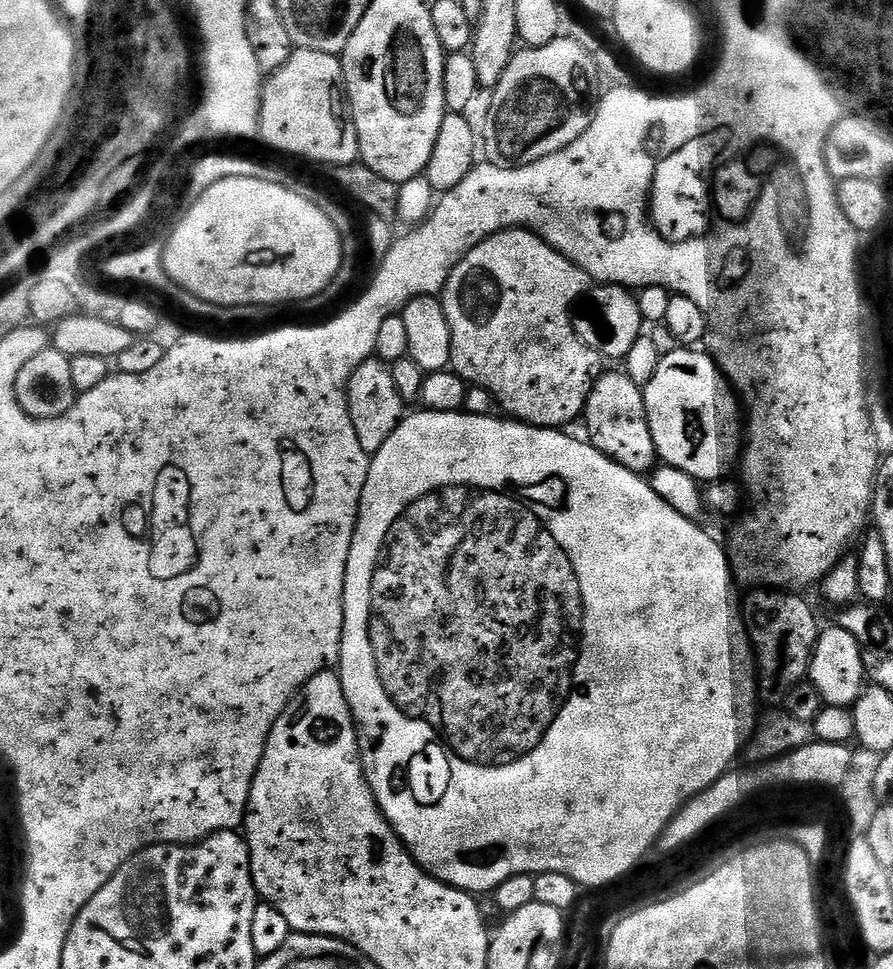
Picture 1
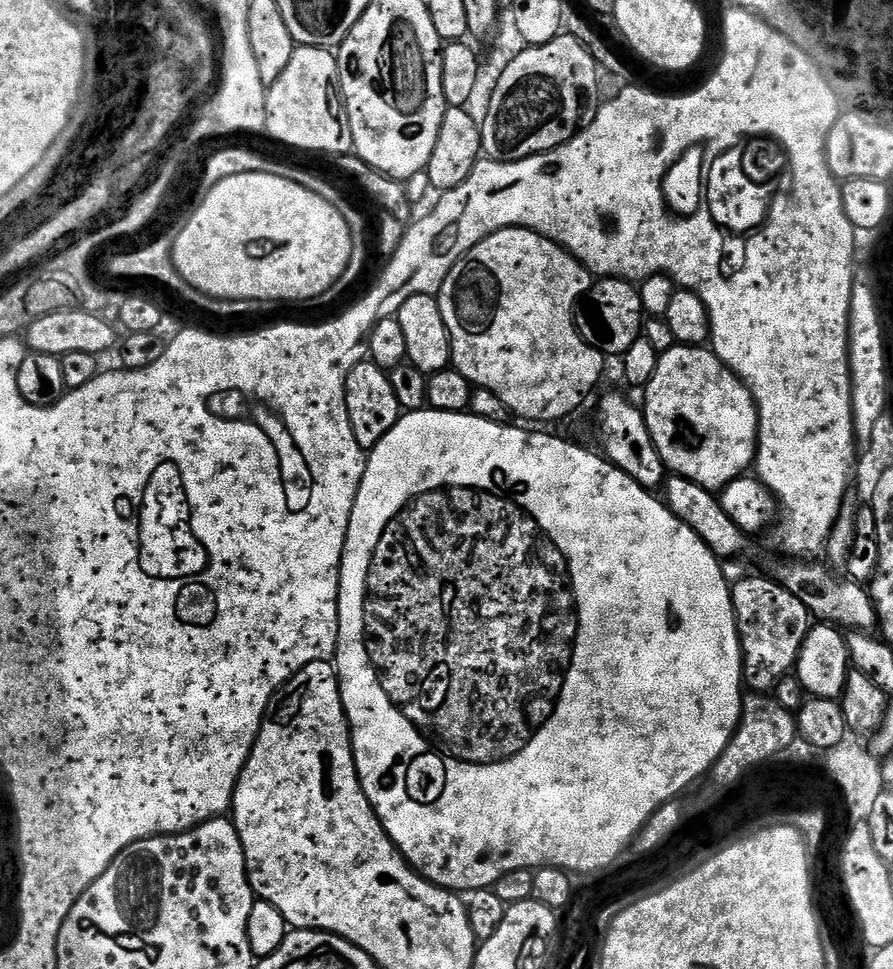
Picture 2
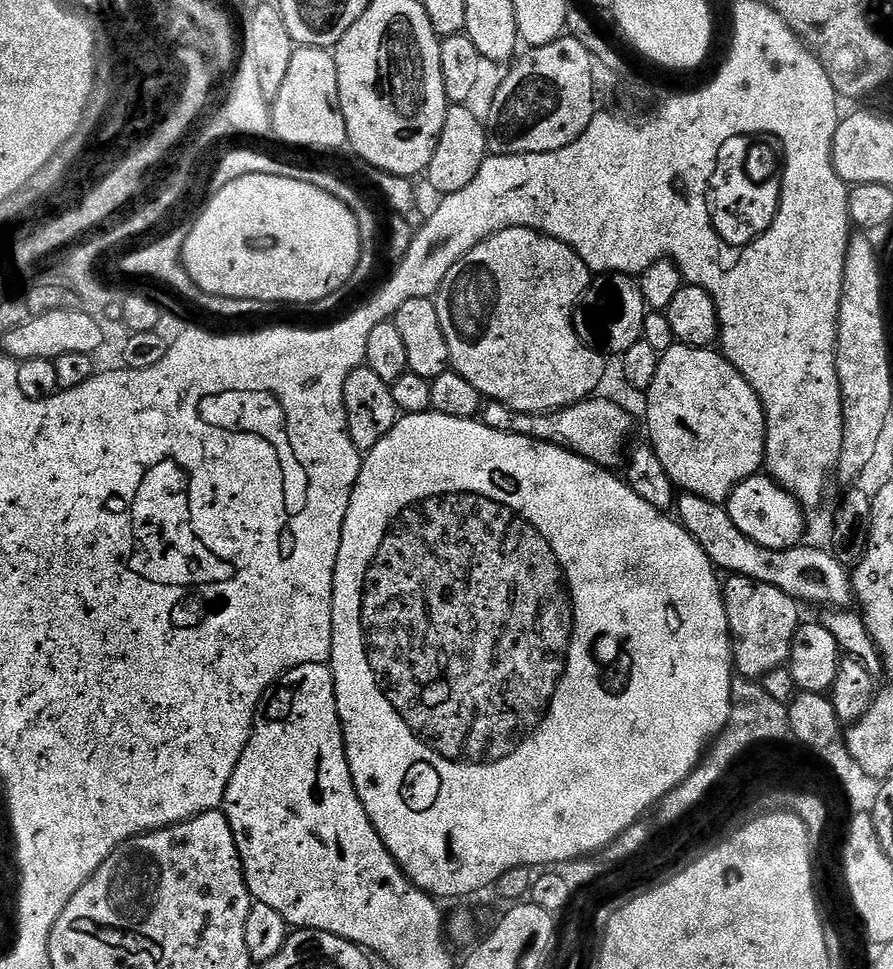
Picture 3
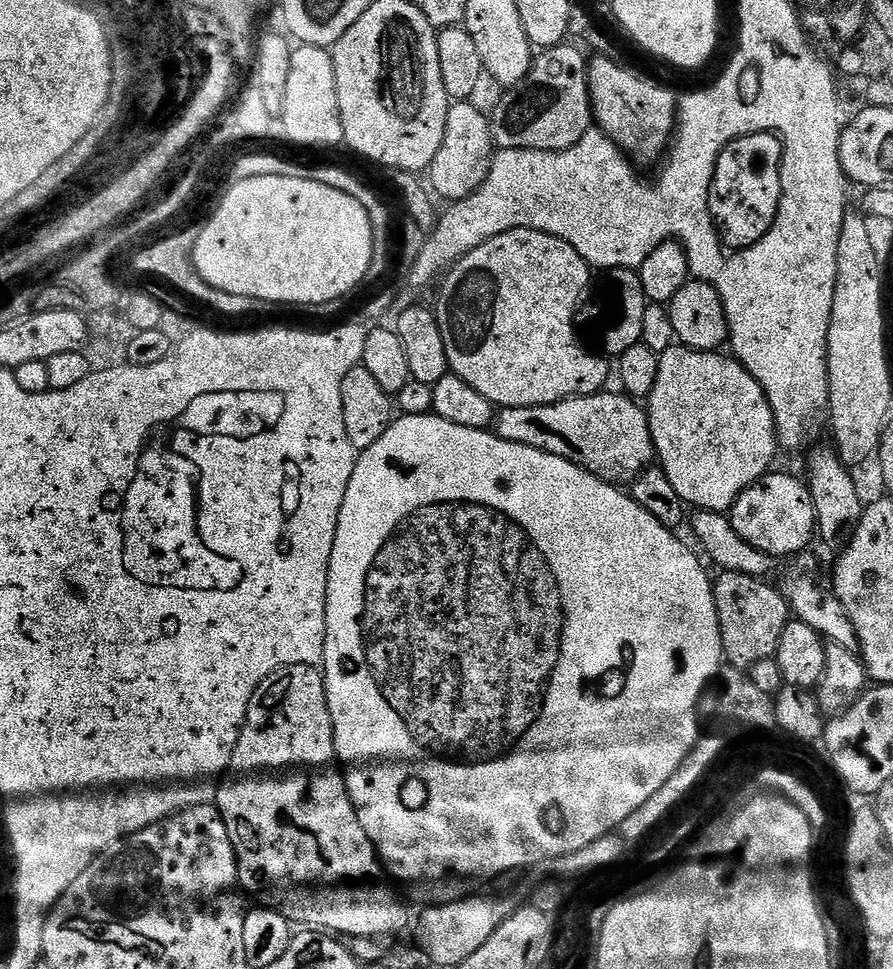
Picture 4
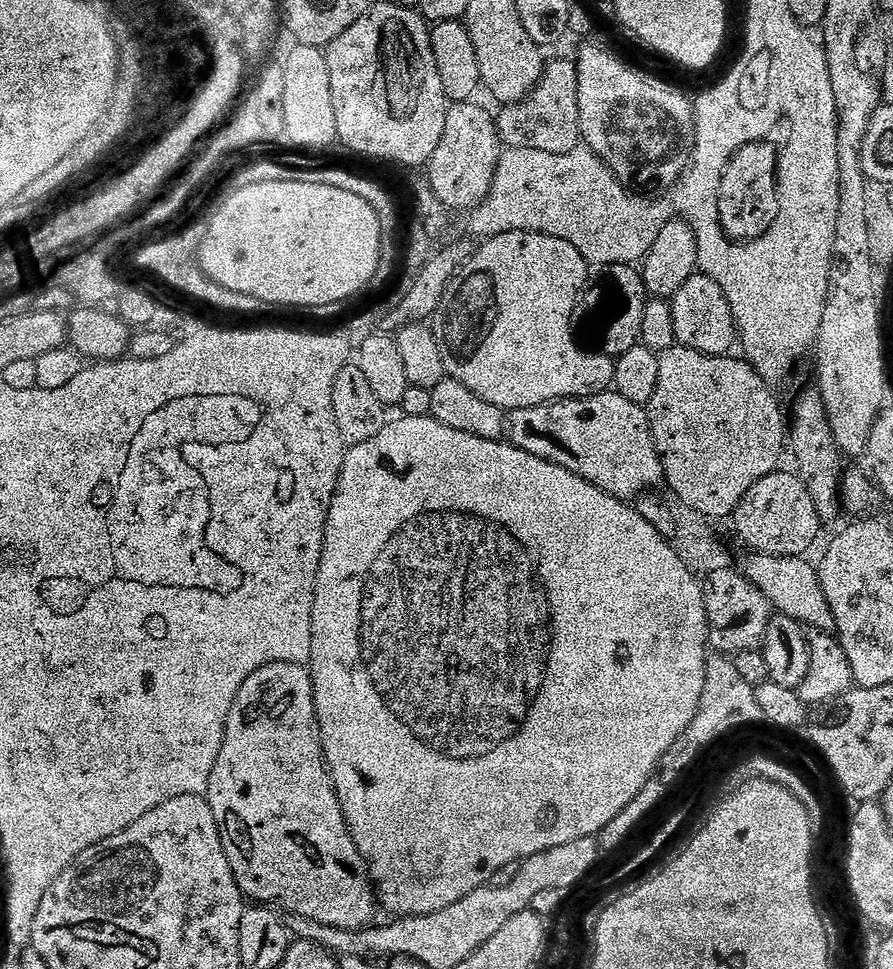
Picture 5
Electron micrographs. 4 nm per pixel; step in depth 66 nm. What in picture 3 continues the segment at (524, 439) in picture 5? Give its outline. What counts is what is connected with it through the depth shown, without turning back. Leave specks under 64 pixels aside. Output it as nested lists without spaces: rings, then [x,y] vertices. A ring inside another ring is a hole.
[[[589,398],[569,408],[559,408],[557,412],[537,413],[515,412],[506,407],[502,402],[488,400],[482,408],[482,422],[486,426],[490,426],[490,430],[513,432],[514,434],[525,436],[531,440],[541,440],[547,444],[557,444],[559,448],[565,448],[574,454],[578,454],[582,458],[586,458],[590,462],[594,462],[599,468],[616,470],[619,469],[619,464],[621,467],[622,461],[626,456],[626,448],[624,452],[624,439],[632,432],[632,416],[622,405],[615,404],[612,400],[596,399],[597,398]]]

